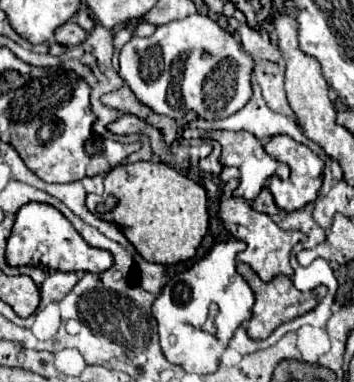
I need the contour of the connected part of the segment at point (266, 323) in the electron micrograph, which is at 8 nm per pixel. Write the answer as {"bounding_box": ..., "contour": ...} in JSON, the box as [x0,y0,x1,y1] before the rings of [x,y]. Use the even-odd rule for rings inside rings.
{"bounding_box":[237,262,327,340],"contour":[[[239,262],[237,264],[237,272],[247,280],[247,284],[251,286],[253,294],[255,294],[255,304],[253,304],[253,316],[247,324],[247,332],[253,340],[263,340],[267,338],[275,328],[279,328],[283,322],[289,322],[289,320],[295,320],[299,316],[303,316],[305,312],[311,312],[319,302],[321,298],[327,294],[327,288],[325,286],[317,286],[309,292],[301,292],[293,286],[291,278],[287,276],[277,276],[275,280],[271,282],[263,282],[247,264]]]}

